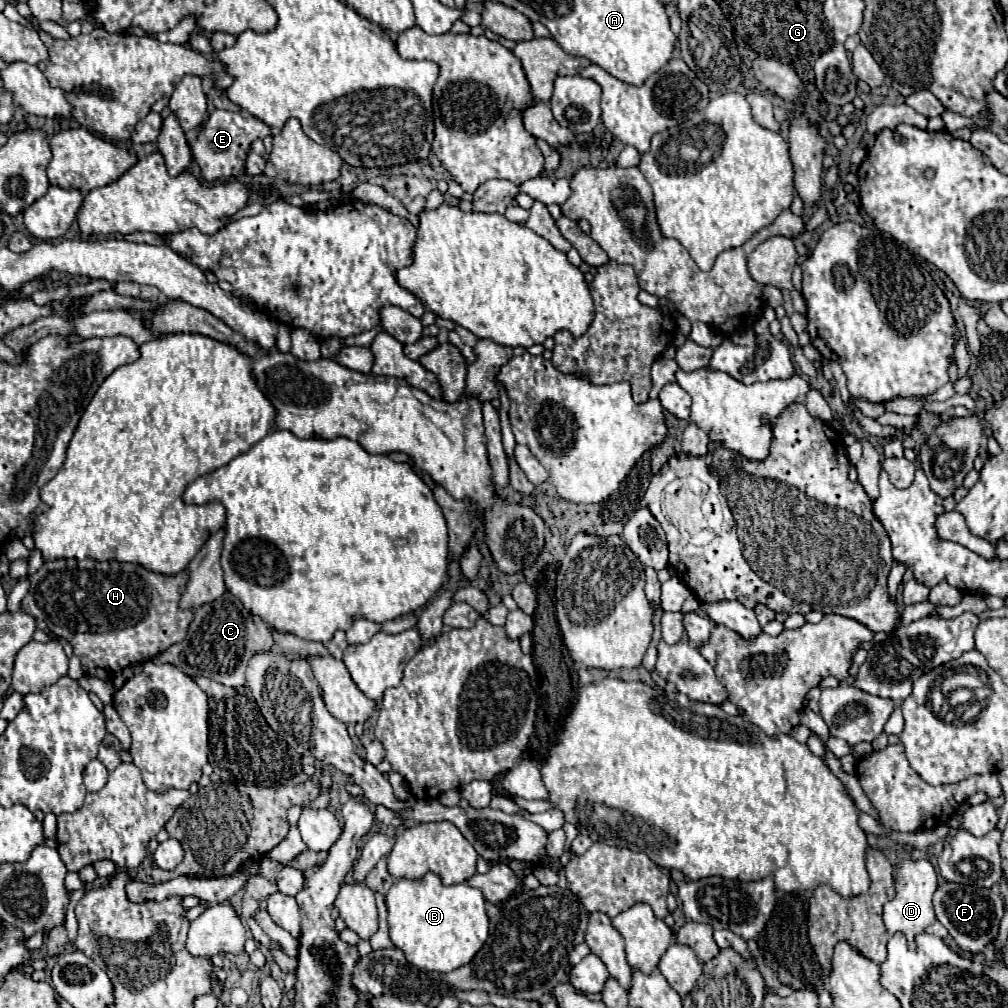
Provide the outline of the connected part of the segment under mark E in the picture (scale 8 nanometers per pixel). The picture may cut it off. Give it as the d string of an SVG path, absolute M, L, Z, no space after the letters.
M214 111L208 121L202 125L202 131L198 133L198 139L190 145L192 155L200 165L202 177L206 181L216 181L220 177L240 177L244 173L244 161L246 153L254 139L264 139L272 133L272 129L264 121L248 119L242 113L230 113L230 111Z

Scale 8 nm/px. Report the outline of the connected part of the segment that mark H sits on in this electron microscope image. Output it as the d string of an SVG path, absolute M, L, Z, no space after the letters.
M94 559L44 561L30 577L22 611L44 619L54 635L68 639L86 675L112 679L124 667L150 661L186 637L192 611L178 605L186 583L188 569L176 575L162 575L138 563Z

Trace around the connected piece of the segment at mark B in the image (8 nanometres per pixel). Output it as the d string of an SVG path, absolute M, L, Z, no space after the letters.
M426 873L416 881L398 879L386 895L390 939L414 967L450 973L470 963L488 939L490 921L484 905L486 899L480 889L466 883L444 885L438 873Z

